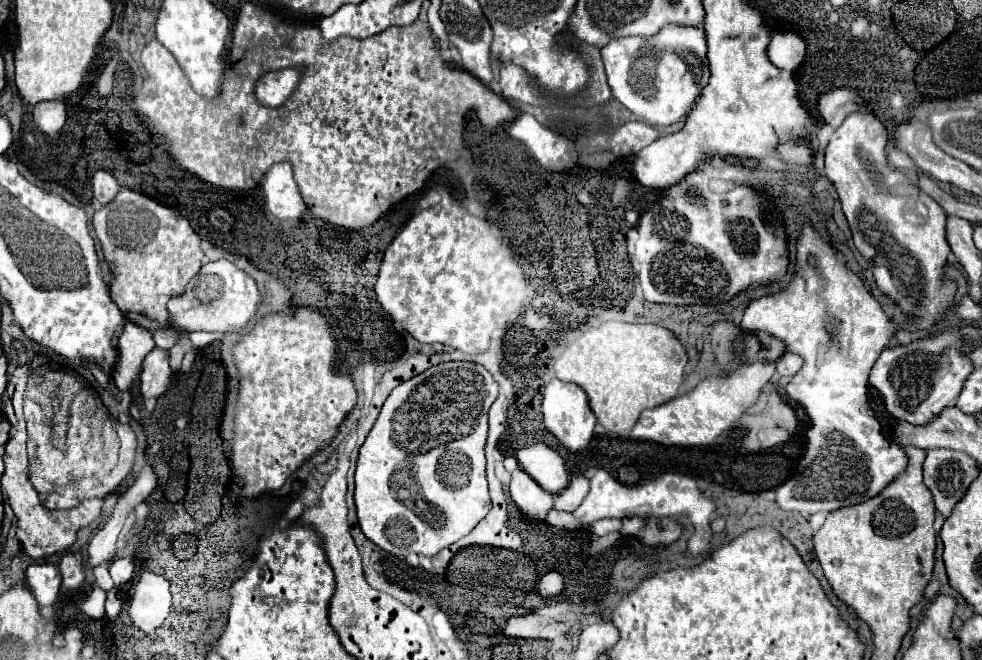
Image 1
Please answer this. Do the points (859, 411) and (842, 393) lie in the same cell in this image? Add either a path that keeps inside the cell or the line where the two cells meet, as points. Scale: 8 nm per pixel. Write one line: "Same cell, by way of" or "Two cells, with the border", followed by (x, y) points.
Same cell, by way of (847, 406)

